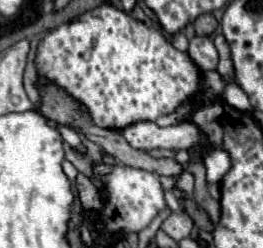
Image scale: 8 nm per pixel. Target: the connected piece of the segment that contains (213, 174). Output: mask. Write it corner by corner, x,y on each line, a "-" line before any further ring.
209,149
203,163
205,163
205,169
207,169
207,183
209,185
219,183
231,167
231,161
227,159
227,153
219,151
219,149

